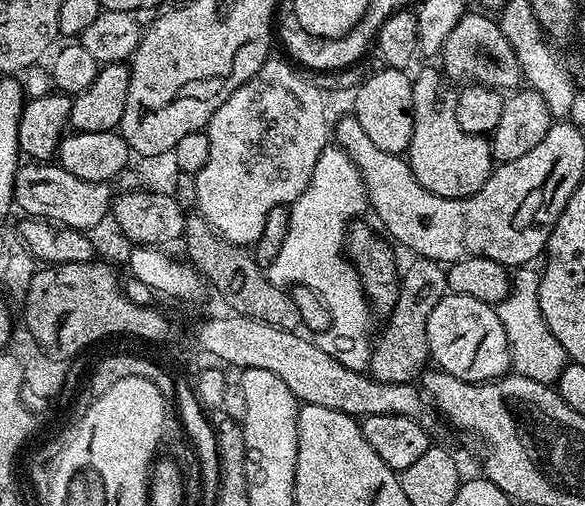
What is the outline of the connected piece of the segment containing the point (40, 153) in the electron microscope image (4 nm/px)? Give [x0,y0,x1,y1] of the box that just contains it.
[18,93,131,184]

